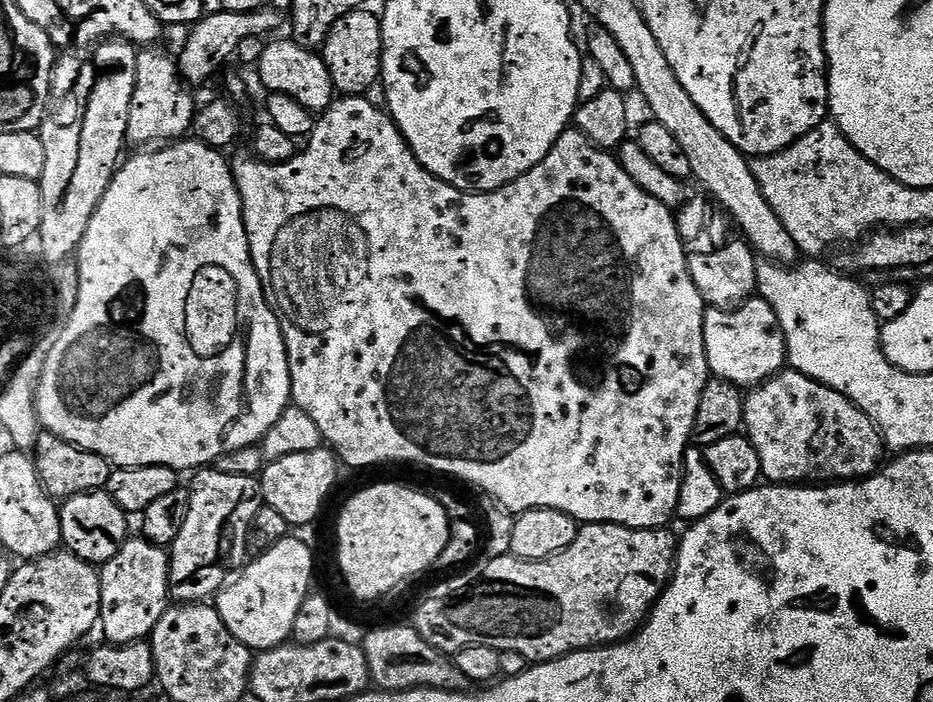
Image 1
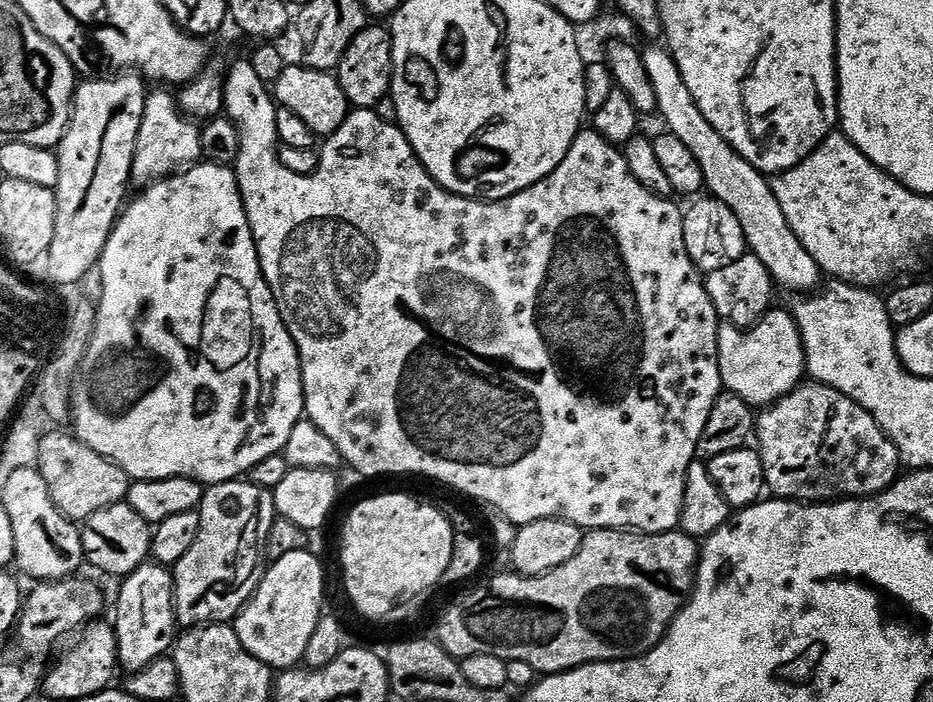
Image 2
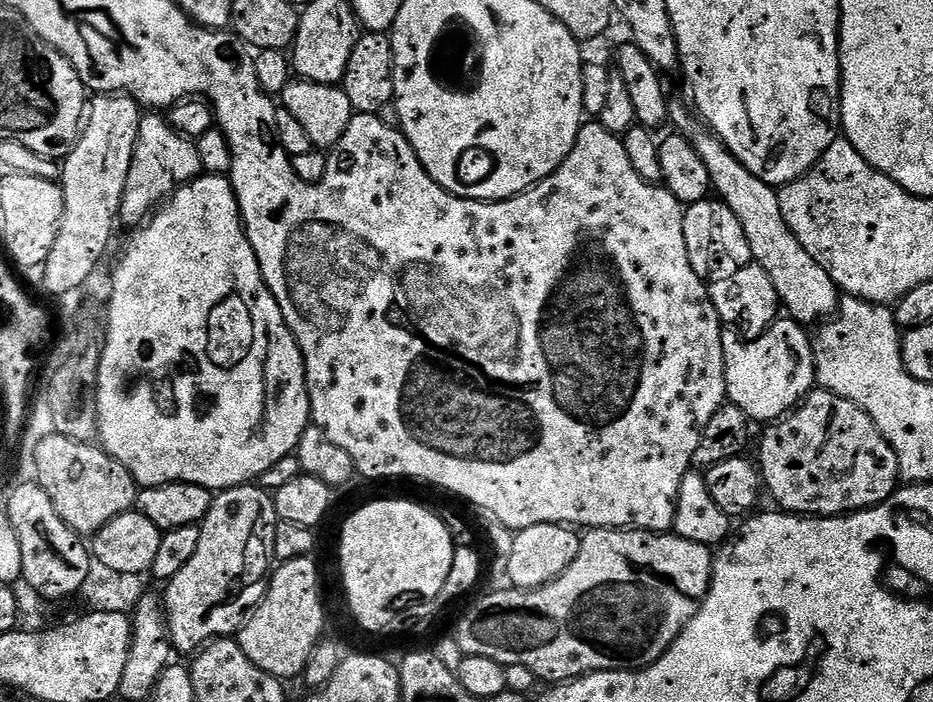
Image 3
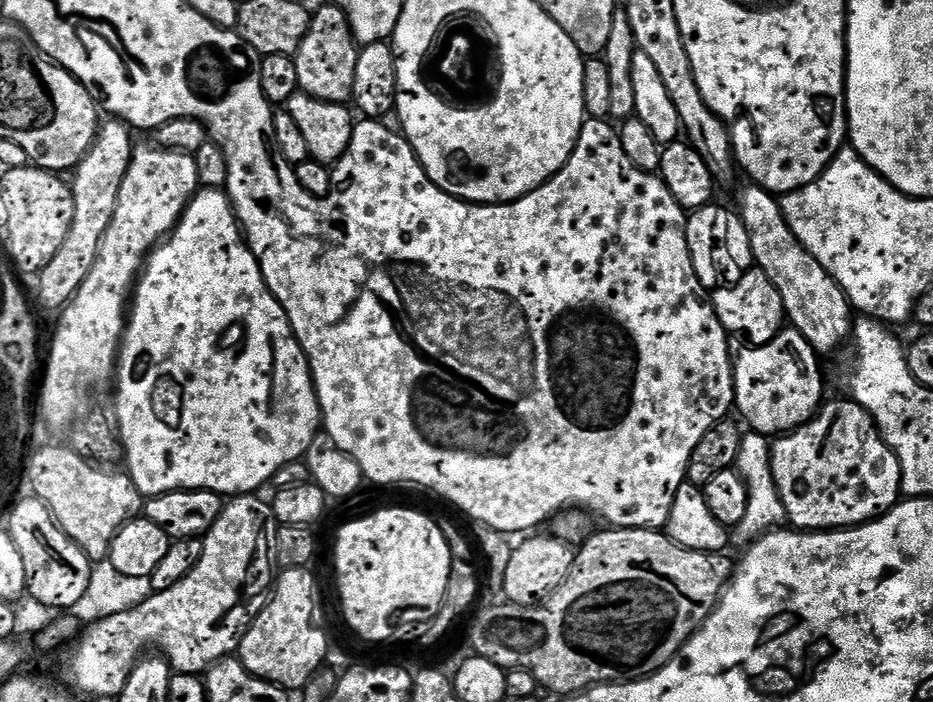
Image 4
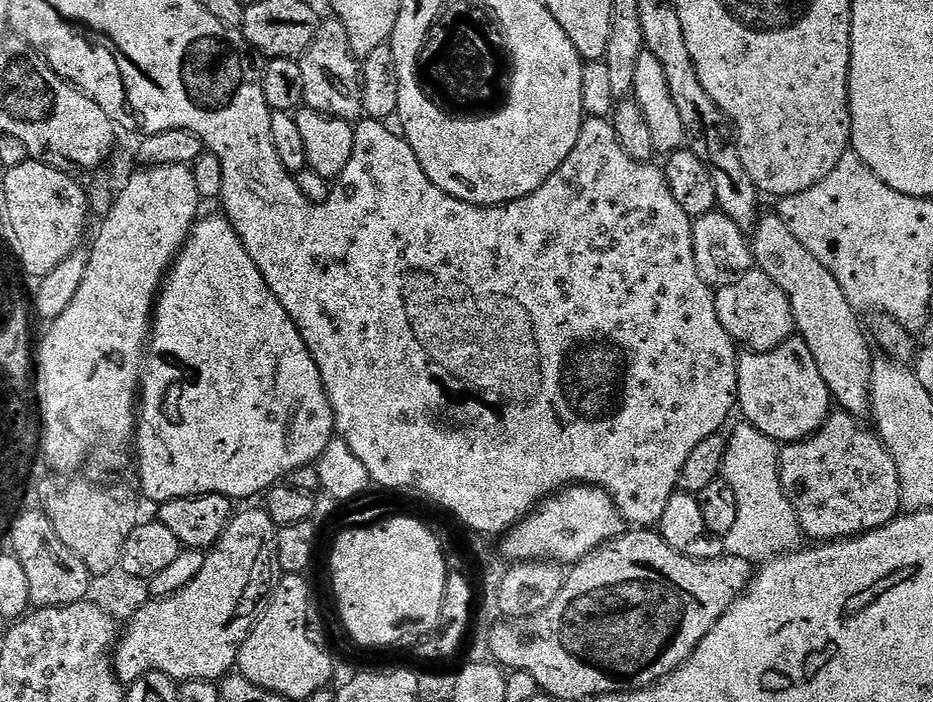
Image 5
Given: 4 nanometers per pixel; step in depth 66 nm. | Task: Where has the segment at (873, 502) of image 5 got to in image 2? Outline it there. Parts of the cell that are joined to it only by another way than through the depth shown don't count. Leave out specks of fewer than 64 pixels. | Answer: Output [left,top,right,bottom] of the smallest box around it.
[754,382,902,504]

